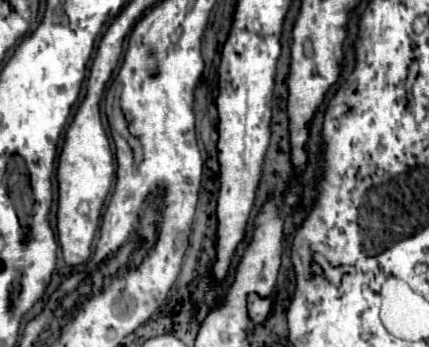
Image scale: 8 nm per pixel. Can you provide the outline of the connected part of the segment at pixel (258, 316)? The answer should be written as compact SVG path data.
M250 294L250 298L248 298L248 314L250 314L250 320L254 324L264 324L264 320L270 316L272 308L274 308L272 298L262 298L258 294Z

